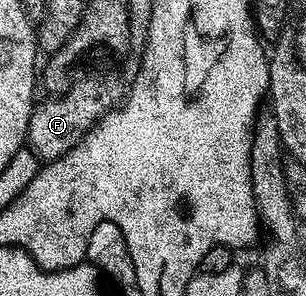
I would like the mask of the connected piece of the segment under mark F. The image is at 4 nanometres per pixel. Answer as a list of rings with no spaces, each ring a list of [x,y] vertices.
[[[125,60],[126,63],[121,69],[112,69],[109,73],[96,73],[93,77],[82,78],[81,81],[80,78],[73,80],[65,93],[49,96],[44,99],[48,101],[41,100],[33,108],[26,141],[41,162],[56,161],[69,153],[91,129],[96,128],[96,124],[111,109],[120,104],[122,94],[131,86],[132,80],[140,70],[139,60],[130,60]]]

